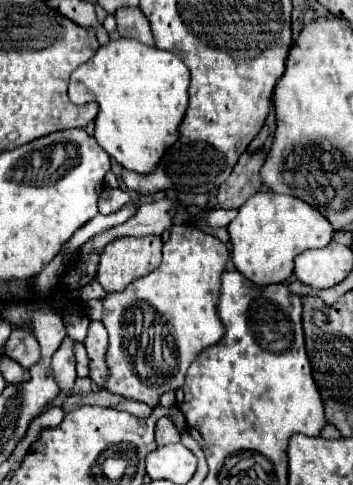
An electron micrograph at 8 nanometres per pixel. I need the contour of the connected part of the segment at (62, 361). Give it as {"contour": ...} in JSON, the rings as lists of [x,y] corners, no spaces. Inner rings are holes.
{"contour":[[[66,337],[58,351],[52,355],[52,373],[62,393],[70,393],[76,381],[76,369],[74,369],[74,351],[70,347],[74,343],[72,337]]]}

